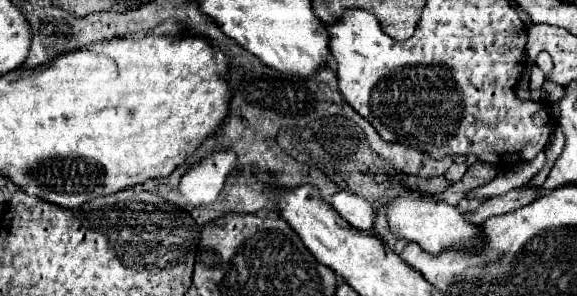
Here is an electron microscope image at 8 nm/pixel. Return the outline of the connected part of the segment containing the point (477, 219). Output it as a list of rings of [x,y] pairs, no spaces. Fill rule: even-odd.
[[[515,188],[501,196],[493,196],[493,198],[485,200],[477,210],[469,212],[469,218],[473,218],[475,224],[483,224],[491,216],[507,214],[521,206],[531,204],[533,200],[537,200],[537,192],[539,192],[539,188]]]

